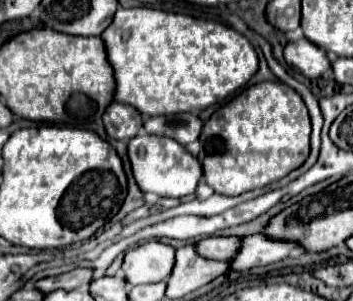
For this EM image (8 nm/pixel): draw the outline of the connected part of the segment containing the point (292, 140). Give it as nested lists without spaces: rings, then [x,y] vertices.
[[[263,81],[243,89],[229,103],[219,107],[211,119],[205,123],[199,141],[203,143],[203,151],[199,153],[203,175],[209,187],[221,195],[241,195],[245,191],[261,189],[273,181],[283,179],[291,171],[299,169],[309,157],[309,139],[311,139],[311,121],[307,107],[301,95],[289,89],[281,81]]]

